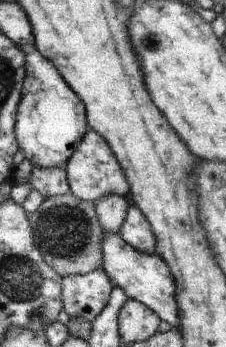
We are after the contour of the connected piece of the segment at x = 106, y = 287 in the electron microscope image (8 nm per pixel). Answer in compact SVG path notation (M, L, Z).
M101 269L62 277L60 287L63 311L68 317L81 317L91 322L105 309L112 286Z

